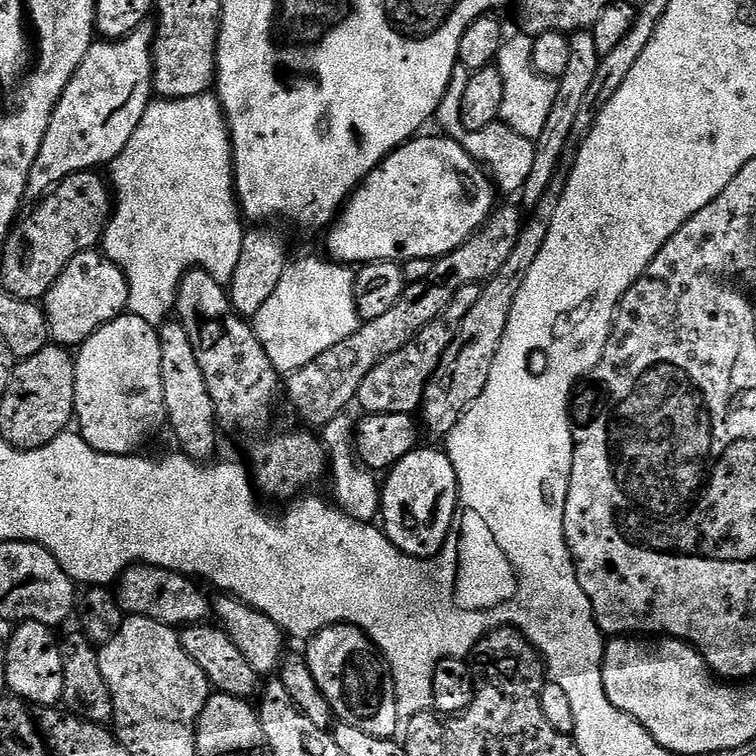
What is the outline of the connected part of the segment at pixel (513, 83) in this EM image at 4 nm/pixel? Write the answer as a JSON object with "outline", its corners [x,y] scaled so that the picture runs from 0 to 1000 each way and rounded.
{"outline":[[[683,45],[679,53],[676,49],[675,61],[668,62],[659,75],[659,89],[669,108],[669,124],[661,147],[665,163],[708,188],[722,167],[722,156],[728,156],[728,146],[737,134],[741,112],[731,102],[720,101],[709,91],[704,81],[705,54],[705,49],[697,45]]]}

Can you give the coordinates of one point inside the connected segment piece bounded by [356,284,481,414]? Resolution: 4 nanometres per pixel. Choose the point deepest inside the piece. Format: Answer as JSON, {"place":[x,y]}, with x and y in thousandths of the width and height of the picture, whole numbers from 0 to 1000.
{"place":[524,511]}

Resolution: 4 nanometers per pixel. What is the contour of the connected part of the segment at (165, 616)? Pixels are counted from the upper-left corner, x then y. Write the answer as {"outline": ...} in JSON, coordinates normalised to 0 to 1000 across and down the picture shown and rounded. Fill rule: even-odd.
{"outline":[[[176,746],[159,761],[156,792],[169,815],[197,815],[201,820],[238,833],[245,828],[263,828],[282,813],[282,795],[278,788],[275,794],[274,786],[263,775],[255,763],[242,762],[239,757],[228,757],[224,751],[210,751],[202,746]]]}

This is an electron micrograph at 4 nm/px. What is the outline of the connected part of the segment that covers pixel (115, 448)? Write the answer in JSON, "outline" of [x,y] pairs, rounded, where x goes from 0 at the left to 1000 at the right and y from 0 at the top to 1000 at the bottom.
{"outline":[[[165,415],[157,418],[153,423],[146,425],[140,431],[135,431],[127,440],[107,455],[98,471],[101,479],[101,549],[99,554],[106,556],[106,566],[103,565],[104,575],[111,578],[112,589],[131,598],[139,598],[147,603],[168,603],[179,599],[206,570],[210,569],[212,561],[218,560],[222,544],[220,542],[220,526],[214,516],[214,463],[212,462],[212,442],[208,430],[193,426],[188,421]]]}

